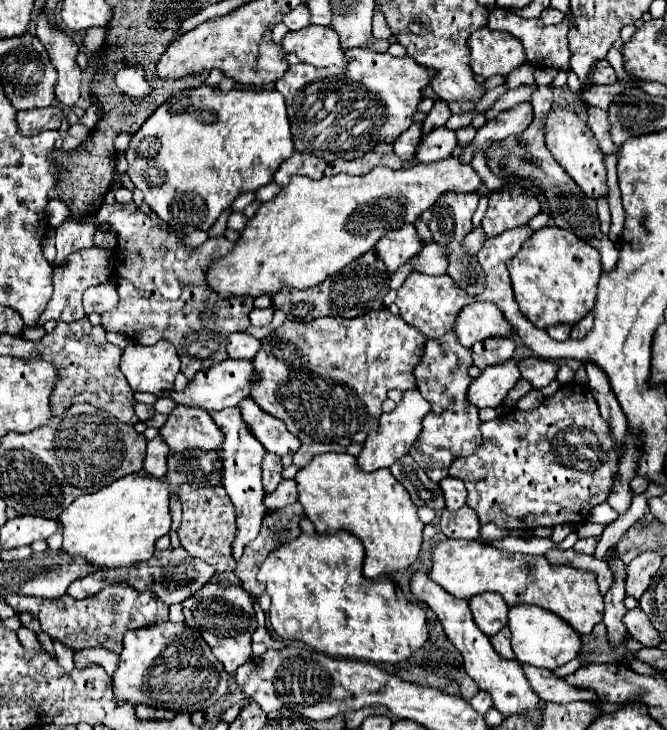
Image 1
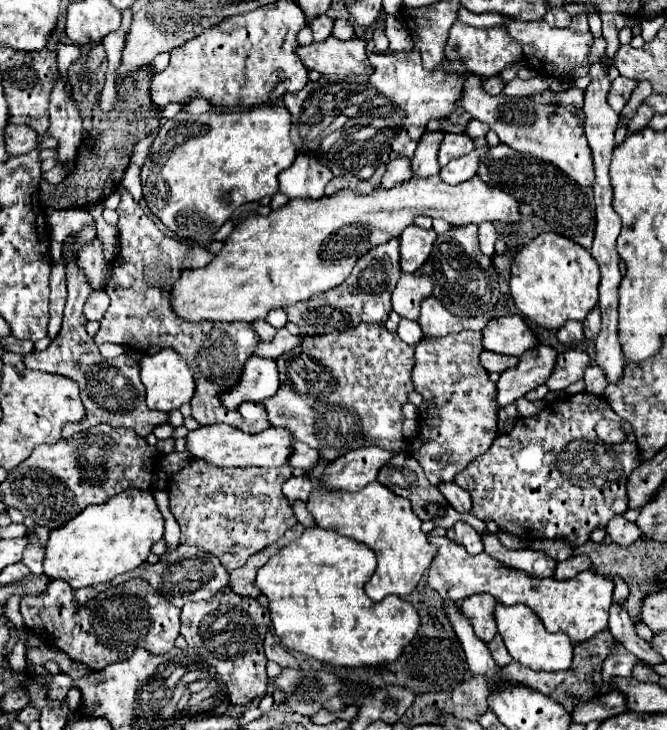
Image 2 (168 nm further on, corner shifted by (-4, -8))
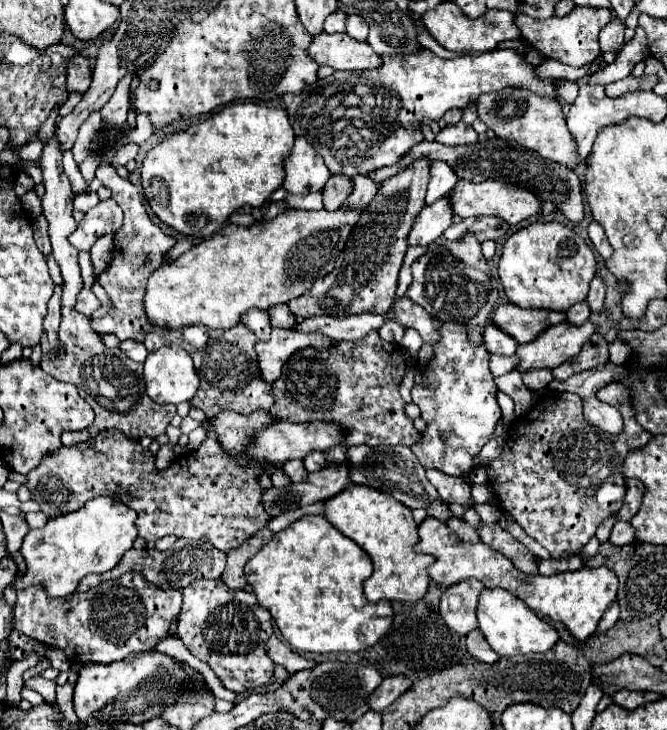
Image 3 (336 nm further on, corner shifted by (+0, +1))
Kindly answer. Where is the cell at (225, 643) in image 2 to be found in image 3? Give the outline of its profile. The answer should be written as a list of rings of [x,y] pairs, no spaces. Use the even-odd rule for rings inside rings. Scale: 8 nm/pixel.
[[[196,579],[180,591],[184,601],[182,601],[182,611],[178,621],[178,635],[186,645],[186,649],[192,655],[196,655],[200,661],[208,663],[210,669],[220,677],[222,685],[238,695],[266,687],[276,667],[266,653],[266,641],[270,639],[274,629],[272,629],[272,617],[268,615],[268,611],[264,611],[264,607],[258,605],[256,597],[242,589],[230,589],[224,583],[214,579]]]

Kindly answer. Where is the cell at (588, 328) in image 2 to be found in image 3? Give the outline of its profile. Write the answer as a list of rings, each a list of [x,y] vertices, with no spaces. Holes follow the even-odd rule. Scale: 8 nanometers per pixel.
[[[594,277],[592,279],[592,283],[590,283],[590,293],[588,293],[588,297],[586,297],[586,301],[590,303],[590,309],[594,311],[594,313],[598,313],[600,309],[602,309],[602,305],[604,305],[604,295],[606,295],[606,283],[602,281],[602,277]]]

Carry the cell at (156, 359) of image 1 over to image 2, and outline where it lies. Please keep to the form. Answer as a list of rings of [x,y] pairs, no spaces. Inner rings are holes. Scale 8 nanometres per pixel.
[[[164,348],[162,352],[152,354],[152,356],[144,354],[140,358],[140,380],[146,388],[146,404],[152,410],[162,410],[162,412],[176,410],[184,402],[190,402],[190,398],[194,394],[192,372],[188,370],[182,356],[178,352],[174,352],[172,348]]]

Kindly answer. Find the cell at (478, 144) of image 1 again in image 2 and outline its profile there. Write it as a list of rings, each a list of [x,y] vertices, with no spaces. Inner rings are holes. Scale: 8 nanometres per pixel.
[[[478,146],[468,156],[460,156],[456,160],[452,160],[446,168],[442,168],[442,172],[440,172],[442,180],[448,184],[460,184],[460,182],[472,178],[476,174],[476,166],[480,166],[480,160],[484,160],[484,156],[488,154],[488,148],[490,146]]]

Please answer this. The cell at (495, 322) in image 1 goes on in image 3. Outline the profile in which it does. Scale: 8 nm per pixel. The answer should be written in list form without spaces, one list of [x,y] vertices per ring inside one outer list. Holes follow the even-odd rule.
[[[514,303],[500,305],[494,315],[492,323],[512,335],[518,343],[530,343],[536,339],[544,329],[558,325],[566,319],[566,313],[562,311],[540,311],[540,309],[522,309]]]

